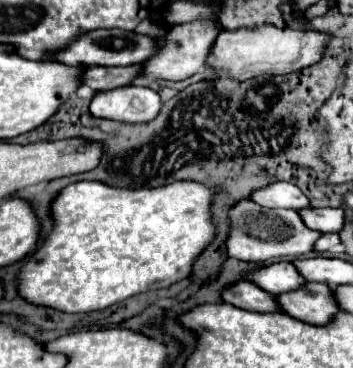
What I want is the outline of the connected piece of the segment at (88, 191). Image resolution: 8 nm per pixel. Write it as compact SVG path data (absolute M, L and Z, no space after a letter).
M76 182L62 188L50 204L54 228L16 274L20 298L58 312L80 314L102 310L134 294L168 288L188 278L192 262L214 238L214 224L210 220L212 194L212 188L198 186L196 182L174 182L152 190L124 190L100 182Z

